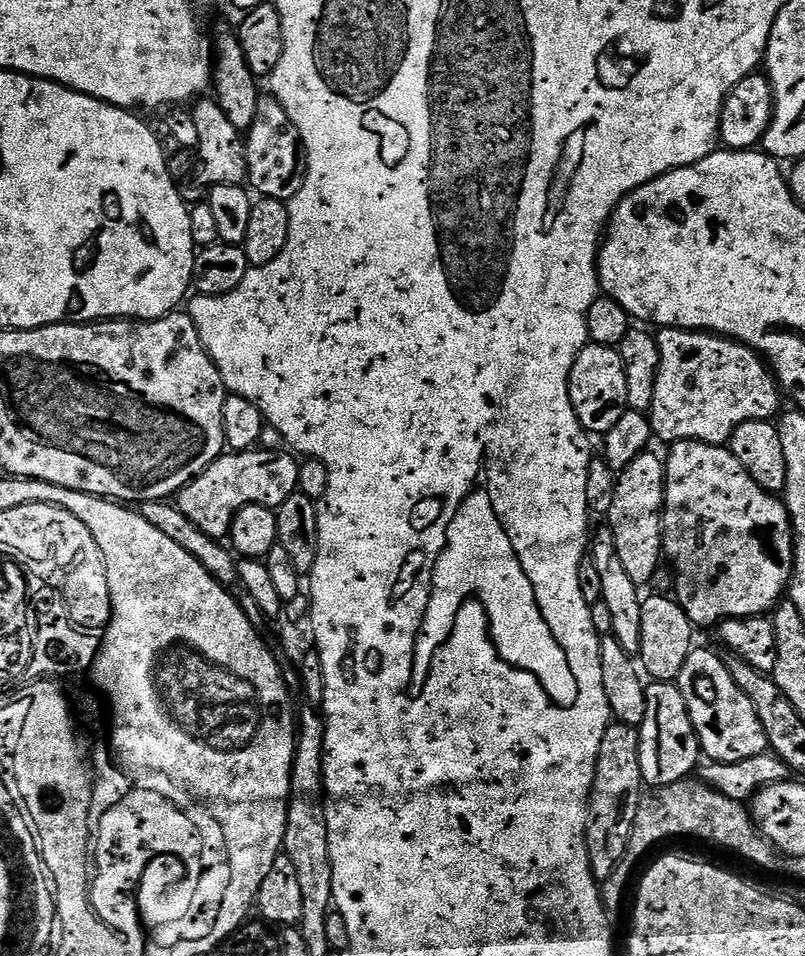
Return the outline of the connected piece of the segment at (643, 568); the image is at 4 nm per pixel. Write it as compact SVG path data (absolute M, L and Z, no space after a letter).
M645 450L634 458L624 471L619 473L616 486L612 490L612 501L606 513L607 527L612 529L616 556L622 558L622 570L630 574L637 586L644 586L657 574L660 560L662 564L662 516L664 510L664 460L656 457L652 450Z

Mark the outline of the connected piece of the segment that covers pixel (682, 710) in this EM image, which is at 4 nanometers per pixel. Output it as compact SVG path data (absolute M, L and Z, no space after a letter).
M652 682L645 687L645 714L638 725L638 766L640 778L645 785L652 788L665 788L679 780L687 780L697 771L702 760L700 743L696 737L694 726L690 722L690 714L686 710L686 698L682 698L679 687L672 682Z

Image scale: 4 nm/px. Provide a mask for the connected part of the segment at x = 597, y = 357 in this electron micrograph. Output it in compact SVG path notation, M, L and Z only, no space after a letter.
M585 344L576 355L576 361L570 370L568 397L585 432L603 434L611 430L614 422L618 422L618 418L622 418L622 414L628 408L626 370L619 351L601 344Z

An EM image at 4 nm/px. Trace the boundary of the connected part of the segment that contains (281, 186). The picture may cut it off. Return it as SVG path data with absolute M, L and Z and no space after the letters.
M265 95L258 102L258 114L254 114L254 122L246 129L244 153L248 163L247 183L253 189L256 187L261 197L287 202L298 194L304 181L300 135L275 96Z

